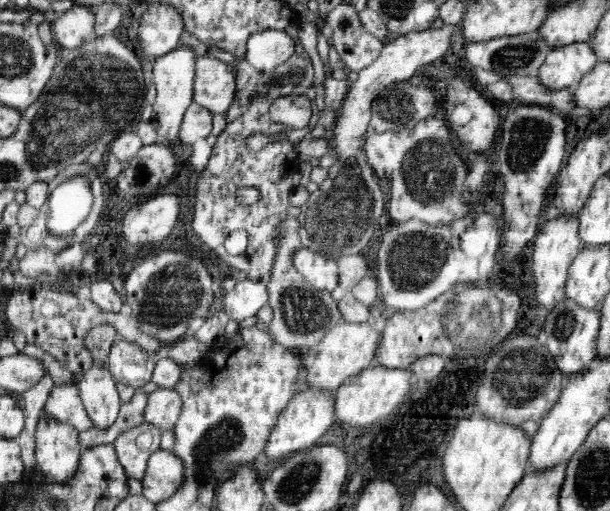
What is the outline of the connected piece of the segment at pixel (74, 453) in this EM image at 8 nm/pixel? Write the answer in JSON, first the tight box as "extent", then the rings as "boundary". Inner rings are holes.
{"extent":[35,410,83,483],"boundary":[[[41,410],[35,428],[35,457],[45,475],[60,483],[74,477],[83,450],[79,433],[69,422],[57,422]]]}

